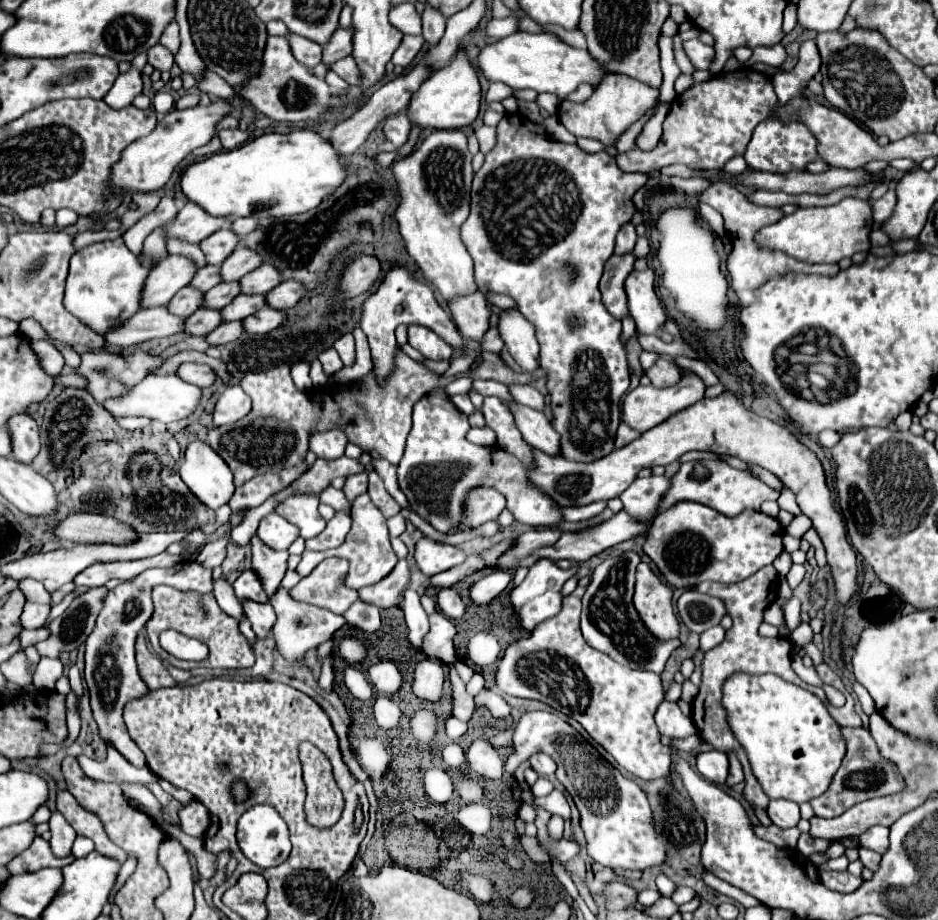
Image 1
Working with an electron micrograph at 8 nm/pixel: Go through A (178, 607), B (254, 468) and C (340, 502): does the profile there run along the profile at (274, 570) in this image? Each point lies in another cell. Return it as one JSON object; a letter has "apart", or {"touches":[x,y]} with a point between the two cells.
{"A":"apart","B":"apart","C":"apart"}

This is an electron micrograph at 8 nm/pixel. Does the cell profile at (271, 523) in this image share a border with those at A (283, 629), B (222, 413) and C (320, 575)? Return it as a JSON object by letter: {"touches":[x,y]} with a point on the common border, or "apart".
{"A":"apart","B":"apart","C":"apart"}

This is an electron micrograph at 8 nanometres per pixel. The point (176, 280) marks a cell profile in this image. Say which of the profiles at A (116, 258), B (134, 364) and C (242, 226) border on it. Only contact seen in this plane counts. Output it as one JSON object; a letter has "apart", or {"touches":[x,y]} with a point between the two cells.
{"A":{"touches":[142,288]},"B":"apart","C":"apart"}

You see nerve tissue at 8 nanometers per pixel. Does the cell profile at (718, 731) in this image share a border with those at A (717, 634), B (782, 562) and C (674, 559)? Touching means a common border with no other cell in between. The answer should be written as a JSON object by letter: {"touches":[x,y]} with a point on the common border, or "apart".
{"A":{"touches":[717,644]},"B":{"touches":[775,570]},"C":{"touches":[733,583]}}

